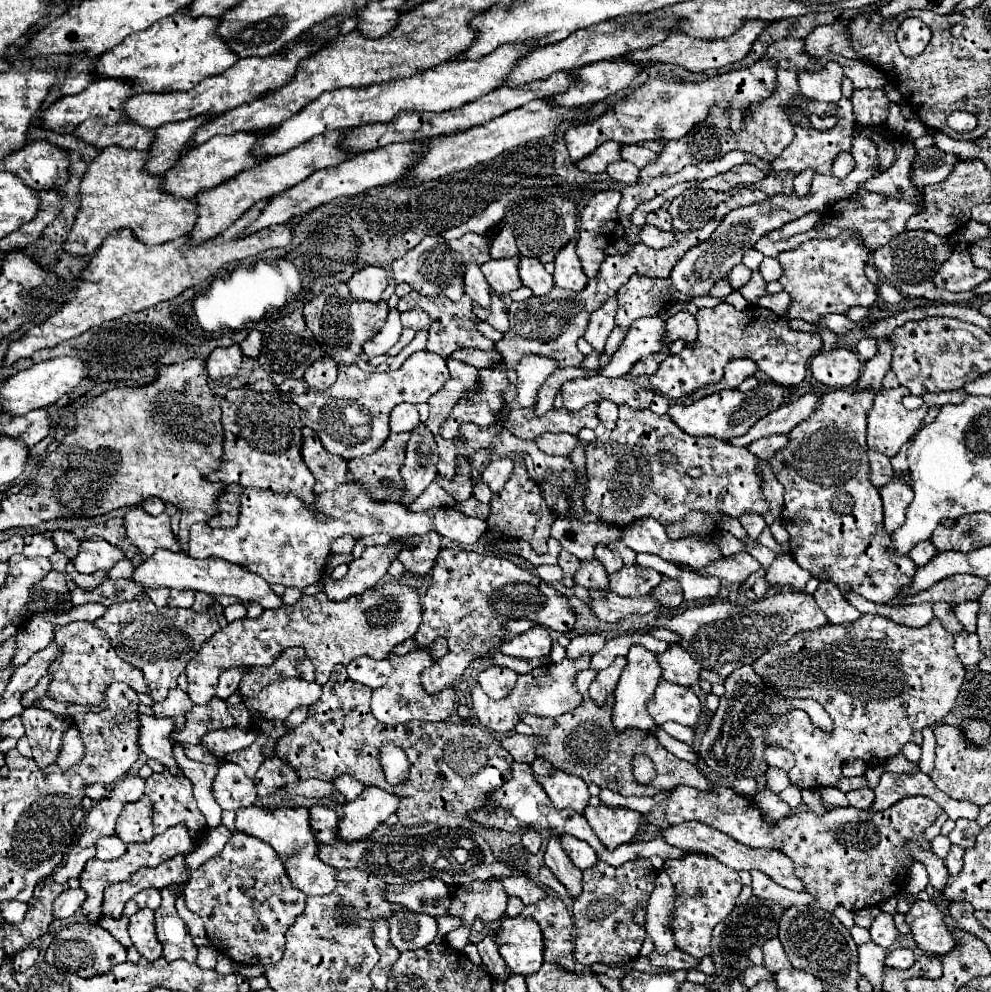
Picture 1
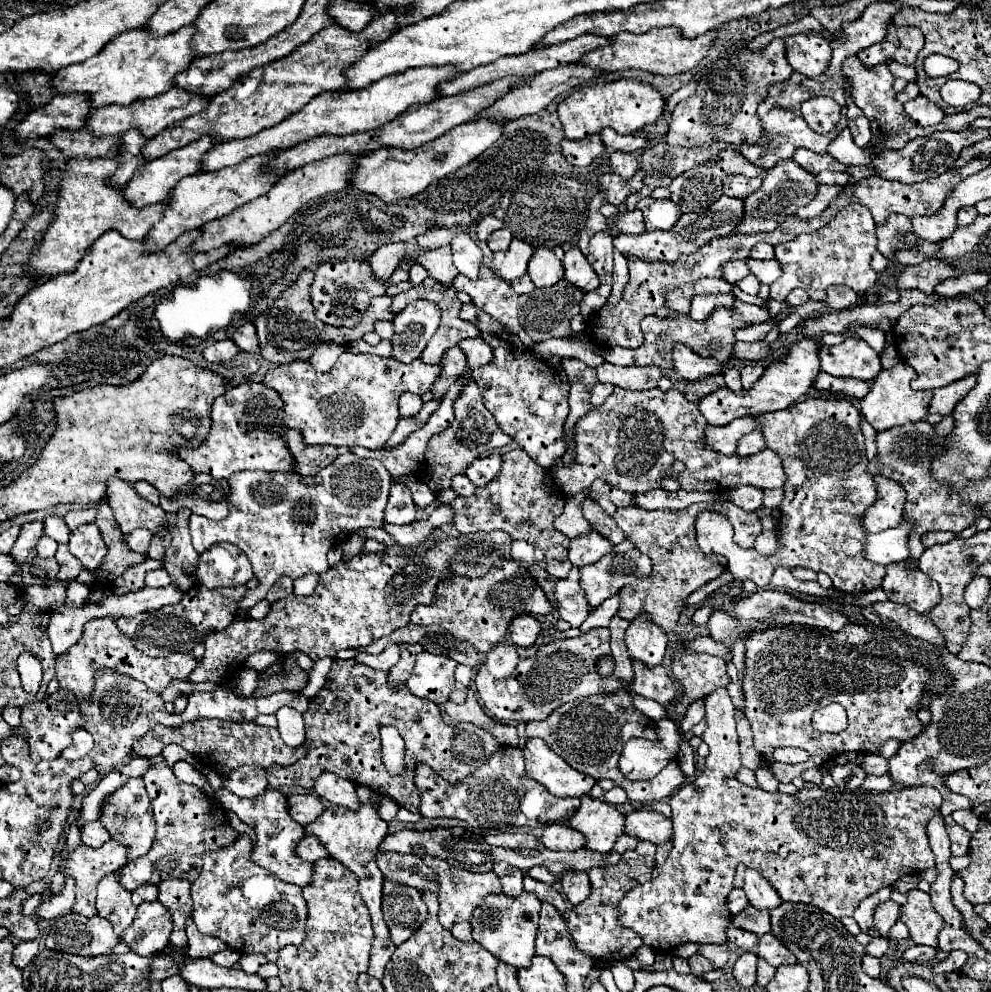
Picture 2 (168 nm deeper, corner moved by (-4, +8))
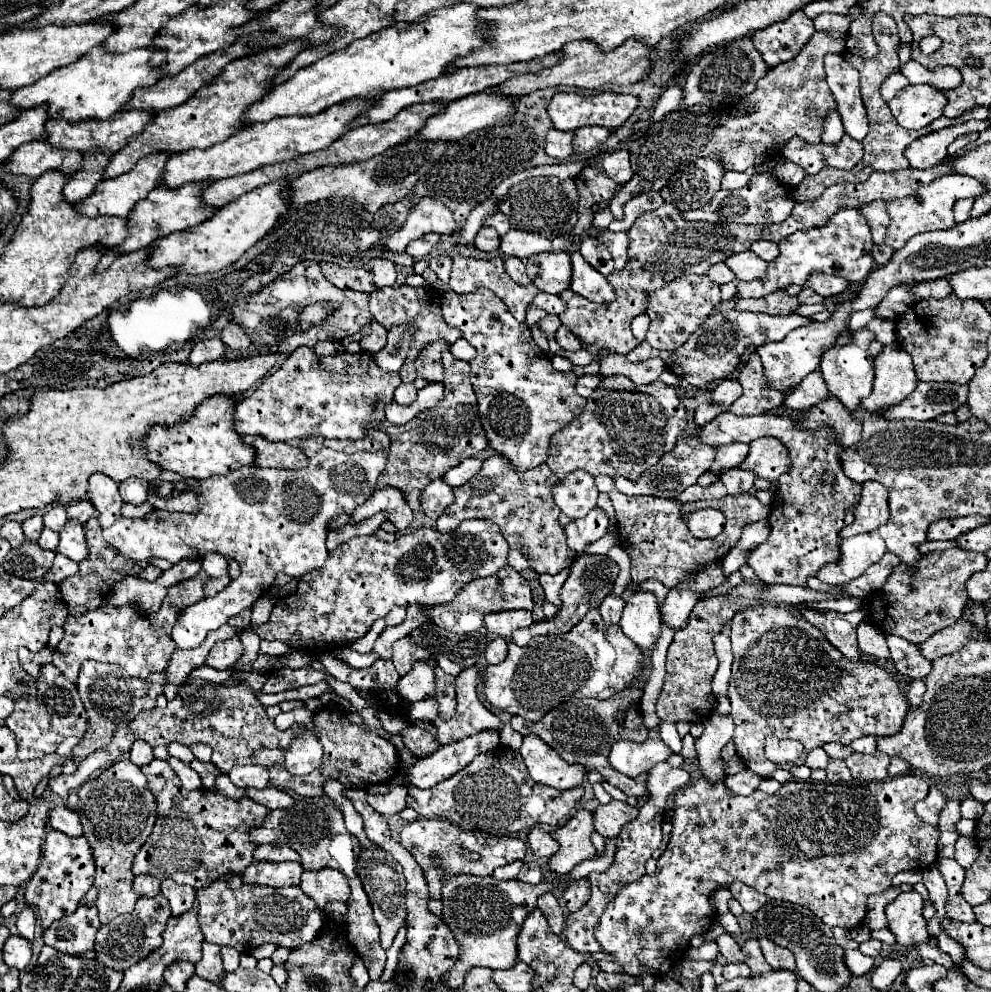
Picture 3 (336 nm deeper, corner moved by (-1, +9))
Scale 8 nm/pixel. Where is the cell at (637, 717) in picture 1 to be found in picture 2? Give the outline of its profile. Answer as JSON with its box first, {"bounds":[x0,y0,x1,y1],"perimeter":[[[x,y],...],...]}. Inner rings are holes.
{"bounds":[625,615,667,667],"perimeter":[[[643,615],[631,621],[625,633],[625,643],[629,649],[629,657],[633,661],[645,663],[647,667],[661,665],[667,651],[665,631]]]}

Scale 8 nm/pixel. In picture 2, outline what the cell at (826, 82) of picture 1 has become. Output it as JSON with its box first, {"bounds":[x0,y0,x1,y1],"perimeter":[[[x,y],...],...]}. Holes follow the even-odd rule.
{"bounds":[785,33,833,79],"perimeter":[[[797,33],[795,37],[787,37],[785,45],[787,61],[797,73],[817,79],[827,71],[833,51],[825,39],[811,33]]]}

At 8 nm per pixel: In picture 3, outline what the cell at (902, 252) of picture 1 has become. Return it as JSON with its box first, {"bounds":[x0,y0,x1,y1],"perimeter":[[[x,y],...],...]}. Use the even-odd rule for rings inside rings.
{"bounds":[858,202,888,244],"perimeter":[[[868,202],[866,206],[858,208],[862,212],[862,216],[866,218],[870,232],[872,232],[872,240],[874,244],[882,244],[884,236],[886,236],[886,228],[888,228],[888,214],[886,214],[886,204],[884,202]]]}

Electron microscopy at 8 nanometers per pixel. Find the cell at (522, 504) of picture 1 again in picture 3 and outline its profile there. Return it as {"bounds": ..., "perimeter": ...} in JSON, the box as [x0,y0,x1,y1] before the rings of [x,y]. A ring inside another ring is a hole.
{"bounds":[436,454,576,574],"perimeter":[[[500,454],[486,458],[482,462],[482,470],[470,478],[470,482],[454,488],[454,502],[436,520],[436,530],[452,532],[464,520],[486,518],[500,526],[508,546],[520,550],[528,558],[530,568],[538,574],[558,574],[558,570],[570,568],[576,554],[566,546],[566,532],[558,524],[560,510],[550,500],[556,480],[558,478],[554,478],[548,464],[518,472]]]}

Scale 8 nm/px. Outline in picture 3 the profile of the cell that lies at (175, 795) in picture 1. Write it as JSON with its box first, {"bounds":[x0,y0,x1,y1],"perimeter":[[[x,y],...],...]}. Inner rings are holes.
{"bounds":[134,760,268,890],"perimeter":[[[152,760],[150,764],[142,766],[144,776],[148,778],[148,786],[156,796],[158,802],[158,816],[156,816],[156,824],[154,830],[150,834],[150,838],[146,840],[146,844],[142,846],[142,850],[136,854],[134,858],[134,874],[152,874],[160,880],[172,878],[178,884],[188,884],[194,890],[208,886],[214,878],[222,876],[224,872],[238,872],[242,874],[246,870],[246,866],[252,862],[252,852],[254,852],[254,844],[250,842],[250,826],[258,826],[258,822],[262,822],[262,818],[268,814],[268,808],[250,800],[250,798],[240,798],[238,802],[234,802],[232,798],[224,798],[224,794],[218,792],[210,792],[210,790],[186,790],[180,786],[180,780],[176,776],[176,772],[170,768],[170,764],[166,760]]]}

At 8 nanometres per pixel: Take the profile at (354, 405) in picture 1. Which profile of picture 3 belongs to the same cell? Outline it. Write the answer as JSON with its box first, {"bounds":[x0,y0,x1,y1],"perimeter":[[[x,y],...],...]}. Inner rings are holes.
{"bounds":[234,348,400,442],"perimeter":[[[296,348],[286,362],[266,376],[262,384],[252,392],[252,396],[244,398],[234,408],[234,432],[246,436],[262,436],[270,442],[296,442],[300,438],[352,438],[360,440],[368,434],[368,430],[380,428],[384,420],[384,406],[392,402],[394,390],[400,384],[400,376],[378,370],[374,356],[368,352],[338,352],[332,356],[318,356],[310,348]]]}

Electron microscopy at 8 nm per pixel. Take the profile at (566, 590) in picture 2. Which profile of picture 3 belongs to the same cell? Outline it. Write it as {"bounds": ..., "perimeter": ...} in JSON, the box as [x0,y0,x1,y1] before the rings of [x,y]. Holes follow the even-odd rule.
{"bounds":[538,570,570,608],"perimeter":[[[562,570],[562,572],[558,572],[558,574],[538,574],[538,582],[542,584],[542,588],[544,588],[544,596],[546,596],[546,600],[548,602],[552,602],[556,608],[560,608],[560,598],[558,598],[558,590],[562,588],[562,584],[566,582],[566,578],[568,578],[568,572],[570,570]]]}

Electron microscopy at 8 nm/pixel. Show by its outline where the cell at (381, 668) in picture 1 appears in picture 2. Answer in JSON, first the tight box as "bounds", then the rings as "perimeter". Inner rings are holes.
{"bounds":[355,645,399,671],"perimeter":[[[389,645],[383,653],[379,655],[371,655],[371,653],[363,653],[359,651],[355,655],[355,661],[357,663],[363,663],[363,665],[369,665],[373,669],[379,669],[379,671],[389,671],[397,661],[399,661],[399,647],[397,645]]]}

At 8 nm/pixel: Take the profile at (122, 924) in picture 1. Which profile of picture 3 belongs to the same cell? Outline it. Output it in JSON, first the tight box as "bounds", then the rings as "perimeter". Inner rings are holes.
{"bounds":[76,758,156,924],"perimeter":[[[124,758],[80,786],[76,812],[84,828],[84,838],[90,842],[94,854],[98,918],[102,924],[106,924],[116,916],[134,910],[134,904],[140,896],[132,888],[132,860],[152,832],[156,820],[156,798],[150,792],[146,776],[140,772],[140,768]]]}

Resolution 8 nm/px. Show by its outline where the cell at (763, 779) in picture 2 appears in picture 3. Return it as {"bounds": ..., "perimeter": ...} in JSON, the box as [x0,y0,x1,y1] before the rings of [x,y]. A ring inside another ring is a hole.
{"bounds":[726,770,762,796],"perimeter":[[[740,770],[738,774],[734,776],[728,776],[726,778],[726,788],[732,792],[732,794],[738,794],[738,796],[748,796],[756,790],[756,786],[762,782],[760,776],[752,774],[750,770]]]}

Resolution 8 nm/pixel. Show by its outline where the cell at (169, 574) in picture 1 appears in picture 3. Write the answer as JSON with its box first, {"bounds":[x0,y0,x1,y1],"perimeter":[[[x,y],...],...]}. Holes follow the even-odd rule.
{"bounds":[202,552,228,576],"perimeter":[[[210,552],[204,556],[202,560],[202,568],[208,576],[226,576],[228,574],[228,562],[222,554],[216,554],[216,552]]]}

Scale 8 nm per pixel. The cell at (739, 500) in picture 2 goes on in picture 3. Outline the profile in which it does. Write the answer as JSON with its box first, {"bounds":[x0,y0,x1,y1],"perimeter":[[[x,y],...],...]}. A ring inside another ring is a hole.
{"bounds":[720,468,756,494],"perimeter":[[[732,468],[732,470],[728,470],[720,476],[720,480],[724,482],[728,494],[752,492],[754,478],[756,478],[756,474],[752,470],[742,470],[742,468]]]}

